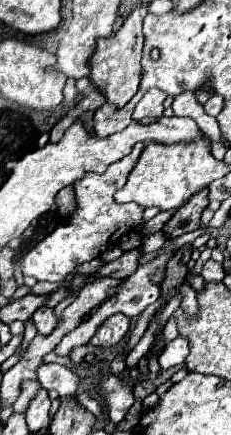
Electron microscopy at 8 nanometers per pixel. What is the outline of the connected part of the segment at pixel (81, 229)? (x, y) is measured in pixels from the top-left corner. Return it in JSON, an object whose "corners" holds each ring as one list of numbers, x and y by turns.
{"corners":[[136,143,126,157,108,165,108,169,102,175,86,173,80,181,74,183,74,191,76,191,76,199,78,199,78,211,74,213,74,223,58,225,50,235,46,235,40,243,36,243,22,257,24,277,36,277,38,281,62,283,80,263,100,257,108,247,116,245,118,239,126,231,140,225,144,209,140,209,136,203,118,205,114,201,114,193,116,193,116,189,120,189,126,183,126,177,132,171,132,167,136,165,136,159,140,157,142,149,144,149,144,143]]}

